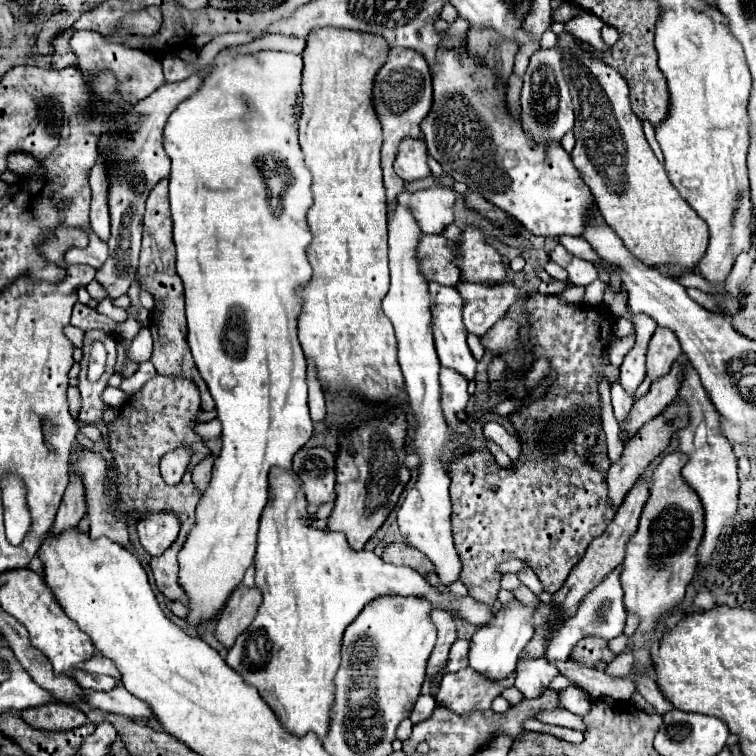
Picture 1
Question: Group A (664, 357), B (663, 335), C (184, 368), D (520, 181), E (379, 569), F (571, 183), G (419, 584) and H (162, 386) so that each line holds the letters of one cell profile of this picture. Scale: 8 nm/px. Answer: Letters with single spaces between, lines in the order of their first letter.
A B
C
D F
E G
H

